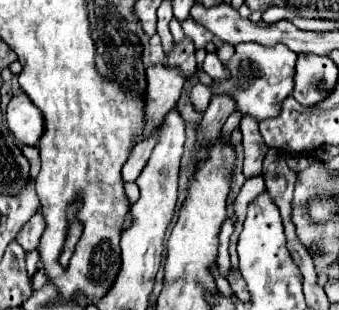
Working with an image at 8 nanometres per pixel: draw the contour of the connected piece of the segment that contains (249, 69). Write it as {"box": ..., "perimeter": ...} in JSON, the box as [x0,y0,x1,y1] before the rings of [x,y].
{"box":[212,44,296,122],"perimeter":[[[238,44],[236,54],[226,64],[232,72],[232,78],[220,86],[212,86],[212,94],[228,92],[236,98],[236,110],[242,114],[254,116],[258,122],[270,116],[276,116],[282,108],[282,100],[292,92],[296,54],[286,48],[286,44],[262,46],[262,44]]]}

